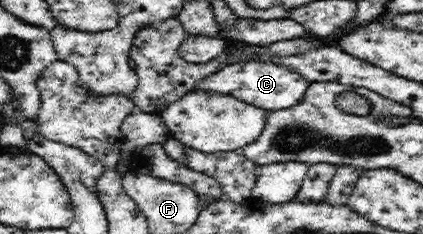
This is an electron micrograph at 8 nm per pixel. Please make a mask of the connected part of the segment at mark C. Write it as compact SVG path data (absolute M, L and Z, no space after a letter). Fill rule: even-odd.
M251 60L249 63L230 65L230 67L212 71L207 77L197 81L193 85L193 90L232 95L241 101L274 112L297 105L303 99L309 86L310 83L306 82L303 76L289 68Z

